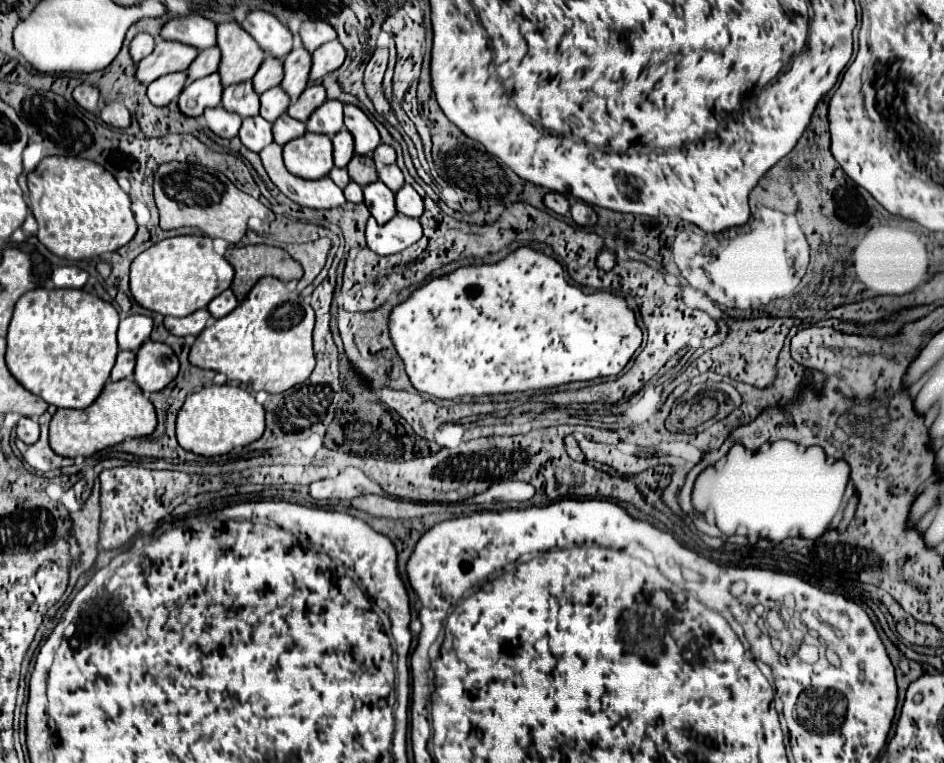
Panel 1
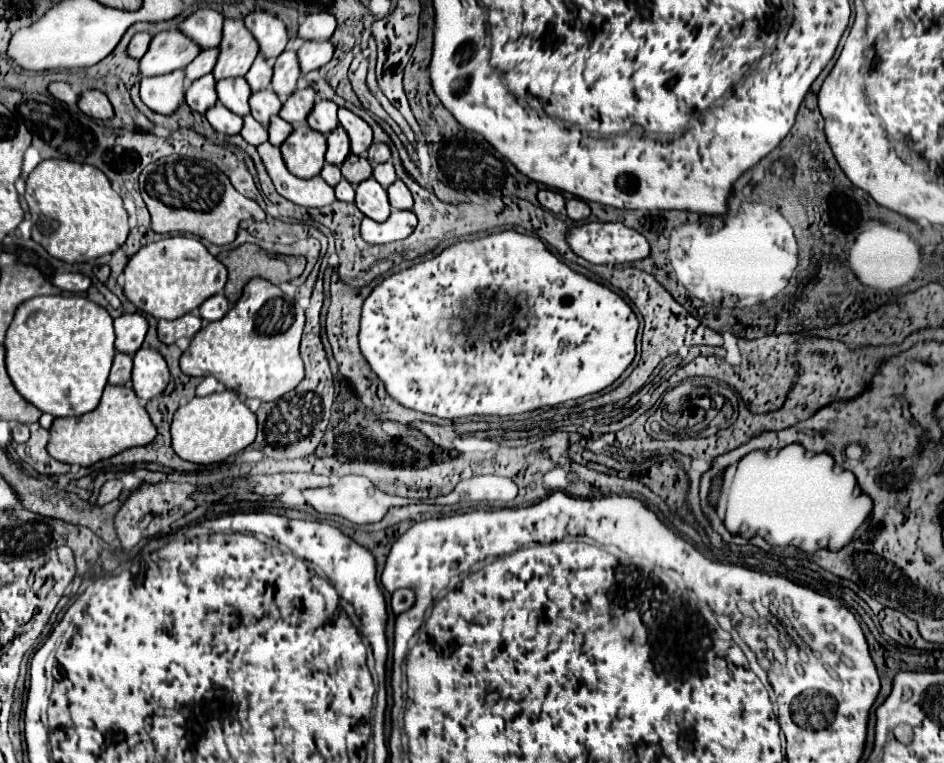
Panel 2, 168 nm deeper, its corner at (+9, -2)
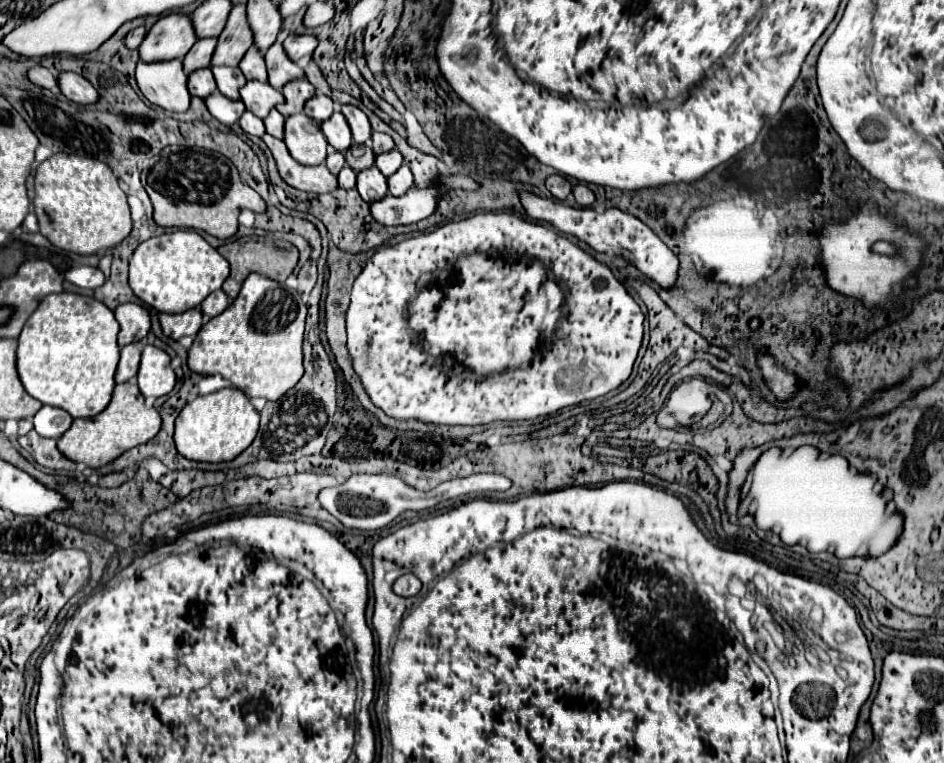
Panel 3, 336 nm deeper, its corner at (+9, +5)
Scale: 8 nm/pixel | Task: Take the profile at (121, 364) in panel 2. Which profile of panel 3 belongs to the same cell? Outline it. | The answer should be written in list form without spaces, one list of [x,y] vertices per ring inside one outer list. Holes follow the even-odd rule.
[[[125,345],[121,349],[121,359],[117,365],[115,383],[125,383],[125,381],[133,379],[139,369],[139,359],[141,359],[141,349],[135,345]]]

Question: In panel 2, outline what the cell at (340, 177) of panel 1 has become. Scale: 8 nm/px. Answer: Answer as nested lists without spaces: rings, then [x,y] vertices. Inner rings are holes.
[[[325,164],[323,170],[321,170],[321,178],[323,178],[329,186],[337,186],[339,180],[341,180],[341,170],[339,170],[339,166]]]

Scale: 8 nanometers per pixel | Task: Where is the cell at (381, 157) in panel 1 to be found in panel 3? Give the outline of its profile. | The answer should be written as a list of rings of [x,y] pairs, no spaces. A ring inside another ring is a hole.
[[[373,133],[371,135],[371,147],[373,147],[373,153],[375,155],[381,155],[381,153],[387,153],[391,149],[395,149],[395,143],[389,135],[385,133]]]

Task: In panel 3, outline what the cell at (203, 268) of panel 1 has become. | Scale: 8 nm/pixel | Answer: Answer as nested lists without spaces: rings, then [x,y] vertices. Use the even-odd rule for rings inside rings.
[[[177,229],[177,231],[163,233],[159,237],[151,237],[151,239],[143,241],[135,249],[135,253],[129,261],[129,287],[143,303],[151,305],[159,313],[183,313],[187,309],[197,307],[209,293],[213,293],[215,289],[219,289],[223,285],[227,275],[229,275],[227,259],[221,257],[217,253],[217,249],[213,249],[199,233],[189,231],[189,229]]]

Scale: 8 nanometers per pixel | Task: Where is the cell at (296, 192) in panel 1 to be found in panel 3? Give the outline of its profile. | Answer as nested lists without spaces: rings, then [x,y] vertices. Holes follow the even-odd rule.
[[[265,133],[263,141],[271,149],[279,175],[287,185],[291,185],[299,191],[305,191],[305,193],[331,193],[337,189],[337,177],[331,175],[325,165],[303,167],[289,155],[289,151],[281,139],[275,139]]]

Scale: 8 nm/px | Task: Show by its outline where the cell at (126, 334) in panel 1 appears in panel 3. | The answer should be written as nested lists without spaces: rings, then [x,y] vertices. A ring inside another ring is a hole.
[[[123,303],[115,309],[115,317],[121,325],[119,331],[119,347],[141,341],[149,329],[151,329],[151,321],[149,321],[149,311],[143,305],[137,303]]]

